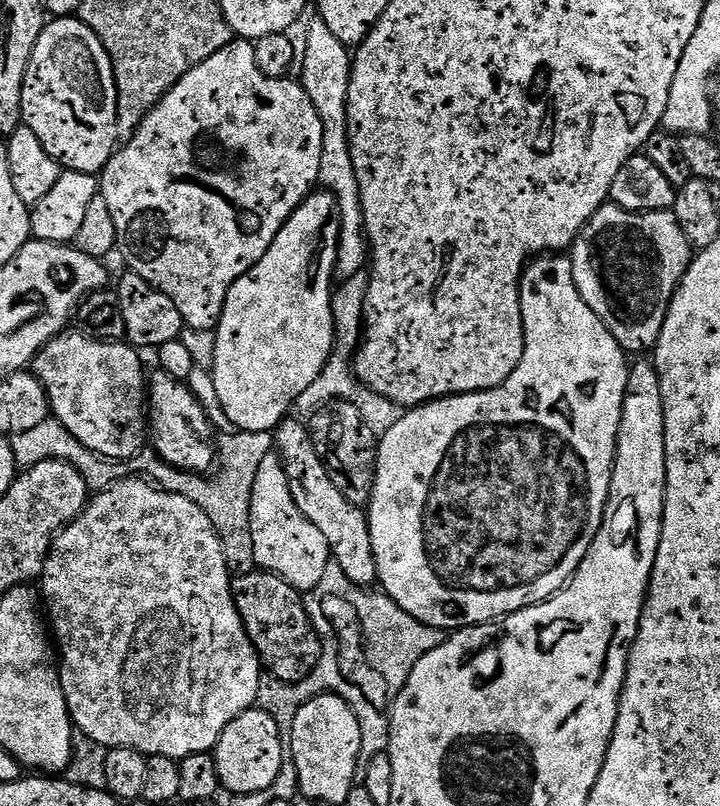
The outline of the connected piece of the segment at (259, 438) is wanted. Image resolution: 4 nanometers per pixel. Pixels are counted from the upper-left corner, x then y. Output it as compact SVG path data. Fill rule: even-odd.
M185 327L179 340L190 350L196 367L187 378L187 385L207 414L213 429L220 435L226 435L215 441L218 467L215 469L216 477L207 480L207 475L198 472L183 472L180 468L170 466L157 454L156 449L148 446L143 452L139 452L132 460L111 460L105 456L99 456L94 450L82 446L62 422L50 418L33 426L30 430L22 430L22 434L11 437L14 458L21 469L38 466L38 462L47 460L65 460L82 478L86 478L89 489L93 493L105 492L109 486L116 484L119 480L132 478L147 478L157 488L164 492L173 492L182 498L190 498L194 506L202 506L206 510L206 518L214 522L214 530L222 542L224 557L228 563L229 572L241 576L257 571L254 556L254 541L251 533L250 506L251 494L253 493L254 477L257 475L258 466L262 458L270 453L270 436L267 432L242 432L239 431L226 415L222 408L222 402L218 399L211 369L214 366L214 346L216 345L216 334L213 330L194 330Z

